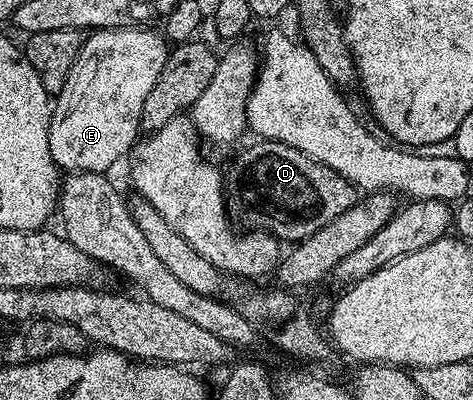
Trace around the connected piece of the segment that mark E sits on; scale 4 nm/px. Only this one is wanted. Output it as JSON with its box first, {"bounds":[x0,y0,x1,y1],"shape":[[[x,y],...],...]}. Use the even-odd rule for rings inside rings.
{"bounds":[50,26,170,173],"shape":[[[152,26],[134,28],[102,28],[93,31],[85,39],[80,48],[78,58],[74,58],[74,66],[70,66],[70,74],[60,92],[55,93],[52,104],[52,121],[50,122],[50,154],[54,158],[57,169],[65,173],[99,172],[107,173],[111,164],[131,153],[140,131],[140,115],[142,105],[150,90],[154,90],[154,82],[158,82],[158,74],[162,74],[162,66],[166,66],[170,44],[161,33],[156,33]]]}

